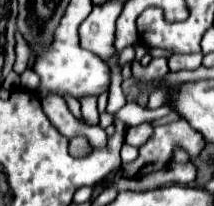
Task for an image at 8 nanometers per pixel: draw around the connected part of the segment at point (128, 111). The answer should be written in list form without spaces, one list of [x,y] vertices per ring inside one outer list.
[[[125,103],[125,107],[119,109],[119,119],[127,125],[127,127],[133,127],[133,125],[139,125],[139,123],[145,123],[145,121],[153,121],[153,119],[159,119],[169,115],[173,110],[170,106],[162,106],[155,111],[149,111],[149,109],[143,109],[139,107],[137,103]]]

